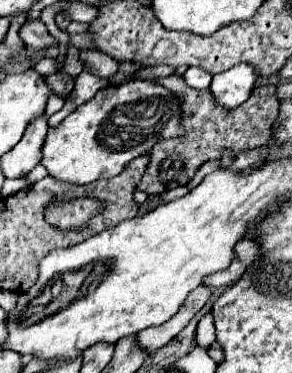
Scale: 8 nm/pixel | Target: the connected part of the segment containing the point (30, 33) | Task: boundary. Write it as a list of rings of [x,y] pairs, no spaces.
[[[27,20],[27,24],[21,26],[19,30],[25,46],[29,48],[49,48],[49,46],[57,46],[59,42],[47,32],[45,24],[41,20]]]

